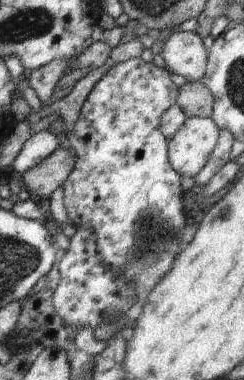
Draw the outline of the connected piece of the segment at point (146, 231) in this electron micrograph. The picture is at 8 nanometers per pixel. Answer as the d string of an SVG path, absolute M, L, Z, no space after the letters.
M139 57L129 59L111 68L95 83L81 108L75 126L73 126L73 132L69 134L68 138L72 148L71 150L73 150L76 156L74 169L62 186L64 189L63 204L68 216L68 221L77 229L87 228L94 233L94 239L101 253L103 264L106 264L106 267L110 269L116 277L123 277L126 280L128 287L135 292L135 304L140 304L141 307L147 302L148 296L158 282L172 269L176 256L182 251L180 243L182 242L182 236L187 224L184 213L185 199L182 197L184 192L181 190L181 177L178 172L175 172L175 169L169 162L168 140L163 136L163 133L159 131L159 119L168 108L176 105L179 91L180 88L171 81L168 70L159 68L152 62L144 62Z

